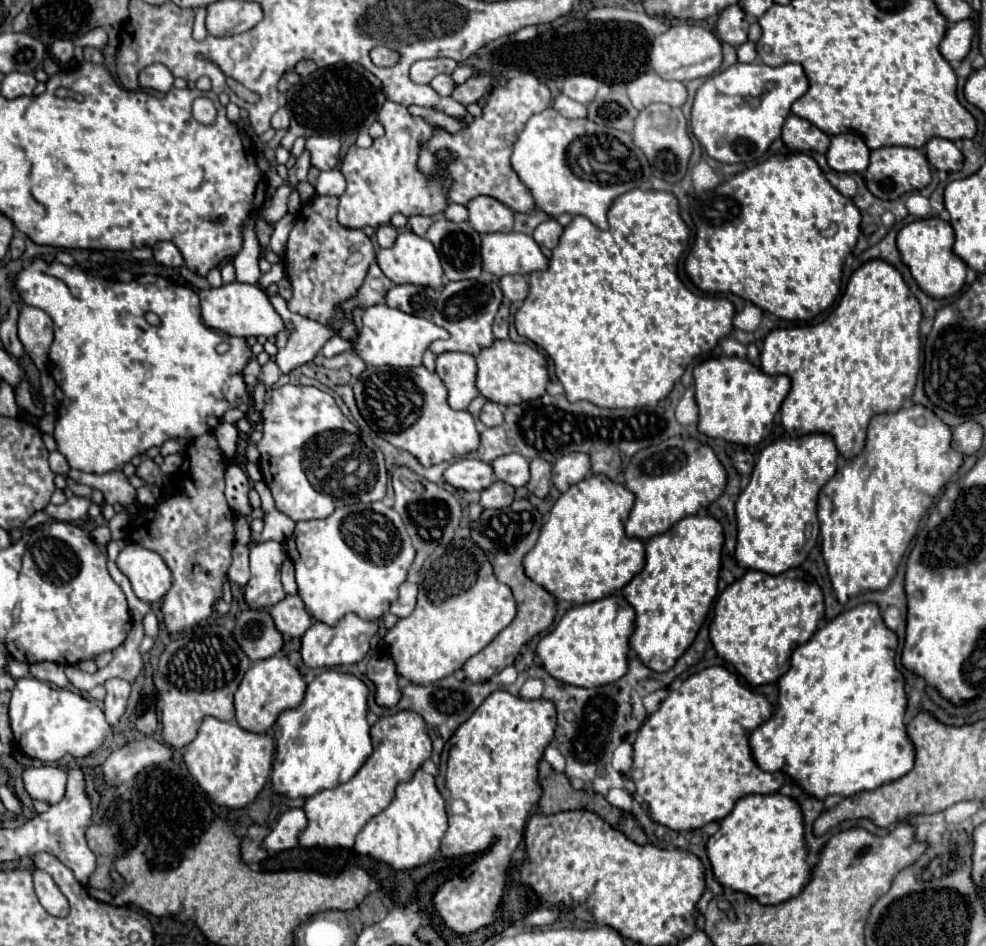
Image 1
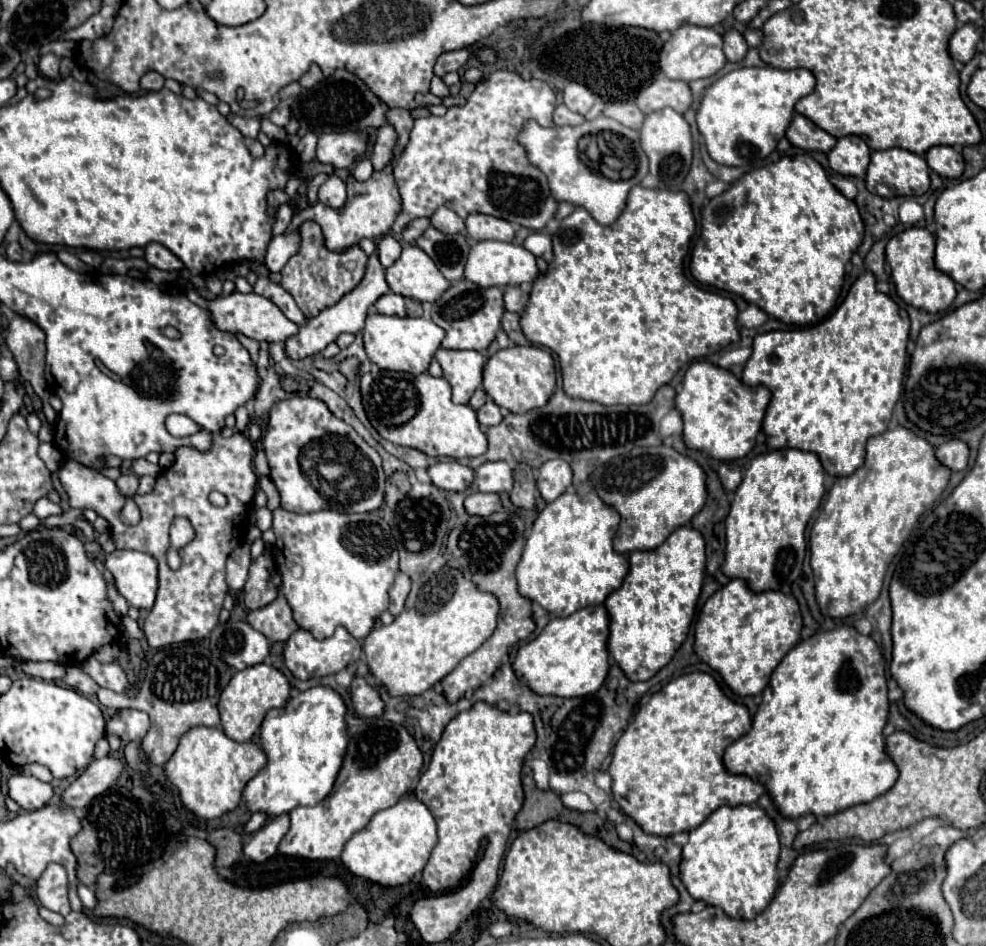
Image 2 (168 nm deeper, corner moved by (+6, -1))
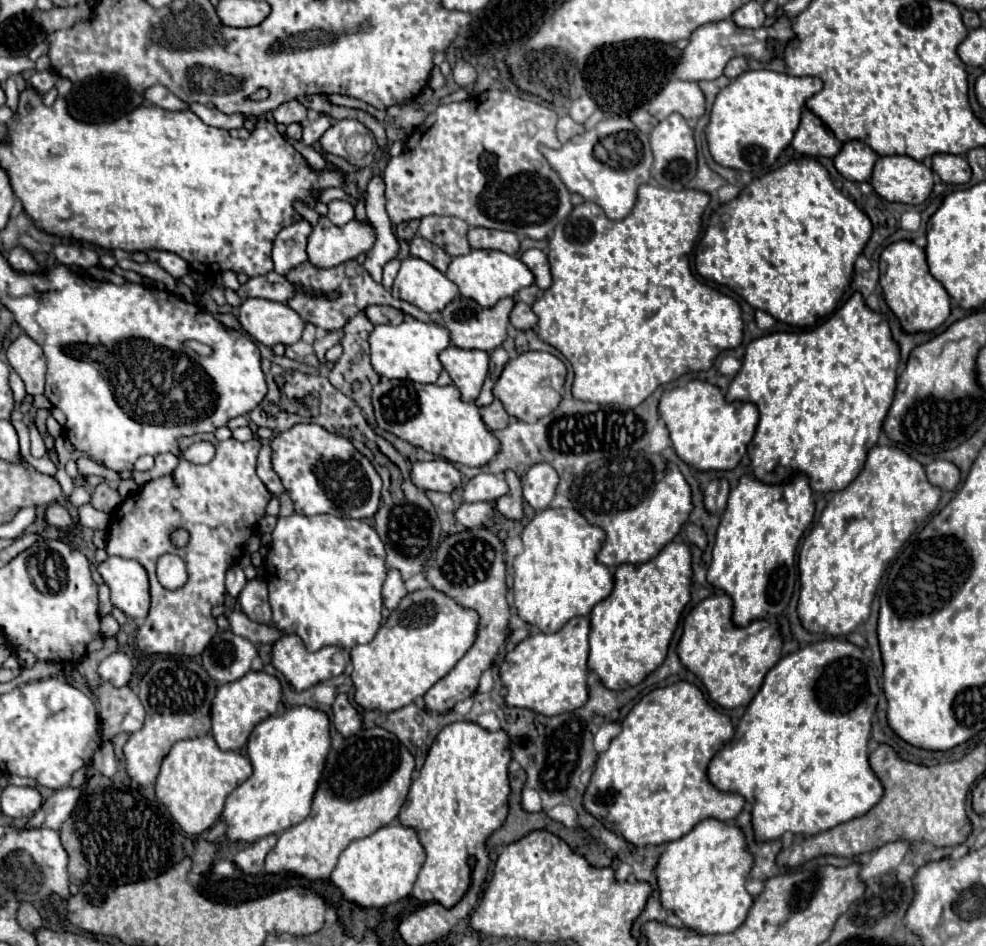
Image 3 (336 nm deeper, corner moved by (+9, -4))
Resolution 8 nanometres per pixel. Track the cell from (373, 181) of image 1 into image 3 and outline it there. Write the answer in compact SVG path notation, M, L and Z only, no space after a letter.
M320 216L308 240L310 262L318 268L332 268L374 246L374 228L370 222L350 220L344 226L330 224L328 216Z

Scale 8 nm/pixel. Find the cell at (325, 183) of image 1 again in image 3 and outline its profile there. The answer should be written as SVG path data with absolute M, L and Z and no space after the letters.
M332 200L328 204L328 218L336 226L342 226L342 224L346 224L346 222L350 222L354 218L354 208L346 200Z

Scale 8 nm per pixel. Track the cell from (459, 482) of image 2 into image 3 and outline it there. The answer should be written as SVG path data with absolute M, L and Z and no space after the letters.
M438 458L432 462L414 462L412 482L422 490L454 492L456 488L462 486L462 474L452 462Z

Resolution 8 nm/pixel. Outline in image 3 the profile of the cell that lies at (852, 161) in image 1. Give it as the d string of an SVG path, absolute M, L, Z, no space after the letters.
M850 140L842 146L842 150L834 156L836 170L852 182L866 182L872 174L872 166L878 154L860 140Z

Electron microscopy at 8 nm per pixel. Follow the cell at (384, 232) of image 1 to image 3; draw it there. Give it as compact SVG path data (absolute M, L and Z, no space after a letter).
M398 258L390 260L390 264L384 266L384 280L382 280L382 286L384 286L386 290L390 290L394 278L396 278L396 274L398 274L398 268L400 268L400 260L398 260Z

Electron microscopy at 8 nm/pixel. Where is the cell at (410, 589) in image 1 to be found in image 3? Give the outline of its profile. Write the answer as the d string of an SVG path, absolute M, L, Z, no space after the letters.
M388 570L388 578L386 578L384 586L382 586L384 606L386 606L388 610L394 610L406 594L408 594L408 590L406 590L406 586L404 586L404 580L402 580L400 572L398 572L398 570Z

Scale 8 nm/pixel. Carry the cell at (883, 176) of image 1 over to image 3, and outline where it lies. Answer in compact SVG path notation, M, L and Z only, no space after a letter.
M882 156L870 184L884 200L902 204L922 204L934 186L932 170L910 156Z

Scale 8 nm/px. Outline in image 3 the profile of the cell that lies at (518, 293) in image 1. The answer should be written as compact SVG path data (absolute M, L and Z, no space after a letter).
M516 302L512 312L510 312L510 324L514 328L520 328L520 330L528 330L528 328L534 328L536 324L536 314L532 312L532 308L524 302Z

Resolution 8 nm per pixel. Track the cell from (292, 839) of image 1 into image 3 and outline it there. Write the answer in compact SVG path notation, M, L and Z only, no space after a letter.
M270 834L270 836L264 836L262 840L256 840L254 844L246 844L234 856L236 866L242 868L246 874L260 874L260 872L264 872L264 858L274 848L276 840L278 840L278 836Z

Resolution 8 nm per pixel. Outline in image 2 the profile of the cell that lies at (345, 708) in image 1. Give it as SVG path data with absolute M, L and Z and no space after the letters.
M319 685L265 715L259 739L267 755L267 765L243 789L249 813L263 811L269 817L277 817L295 807L313 807L331 793L347 745L345 711L347 707L335 691Z

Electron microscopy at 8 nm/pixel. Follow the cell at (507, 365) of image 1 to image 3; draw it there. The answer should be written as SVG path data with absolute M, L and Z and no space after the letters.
M524 352L512 358L500 378L496 380L492 394L496 400L500 400L506 408L506 412L522 422L536 422L542 416L550 414L562 400L560 390L566 380L566 366L562 360L548 352Z

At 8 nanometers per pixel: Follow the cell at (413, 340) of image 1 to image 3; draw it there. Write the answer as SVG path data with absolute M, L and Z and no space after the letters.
M404 320L398 326L392 324L378 324L368 336L370 342L370 358L372 366L380 376L398 378L398 380L414 380L420 384L430 384L438 380L442 372L442 364L438 354L450 346L448 330L434 322L420 322L420 320Z

